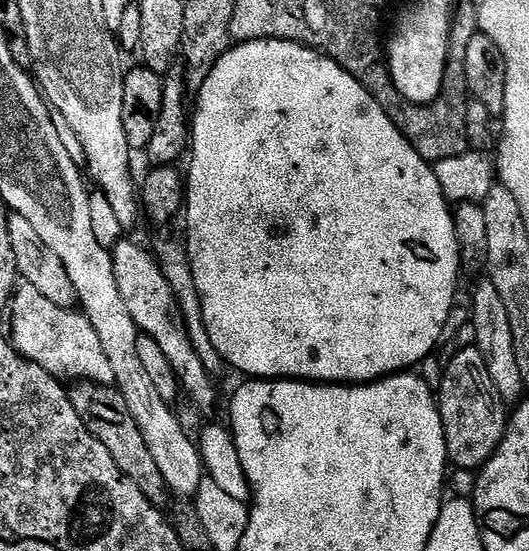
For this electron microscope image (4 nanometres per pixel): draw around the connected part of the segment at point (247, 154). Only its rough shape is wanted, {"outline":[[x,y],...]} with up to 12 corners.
{"outline":[[335,60],[197,89],[184,220],[246,378],[417,369],[464,267]]}

